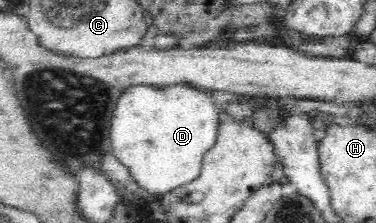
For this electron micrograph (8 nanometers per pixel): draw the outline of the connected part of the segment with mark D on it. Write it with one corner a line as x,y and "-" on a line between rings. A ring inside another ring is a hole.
187,84
154,89
147,85
136,85
126,89
120,97
113,114
110,137
115,156
124,164
142,188
160,197
166,192
190,183
199,176
203,156
216,144
222,113
207,91
192,88

